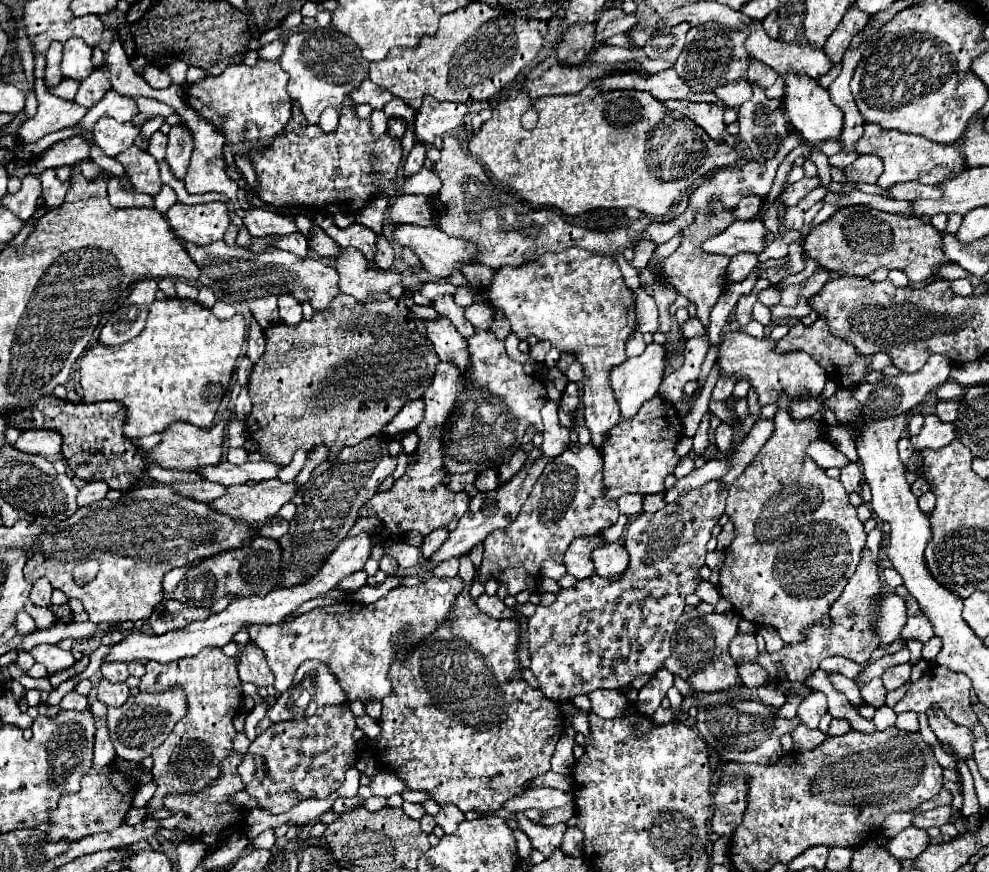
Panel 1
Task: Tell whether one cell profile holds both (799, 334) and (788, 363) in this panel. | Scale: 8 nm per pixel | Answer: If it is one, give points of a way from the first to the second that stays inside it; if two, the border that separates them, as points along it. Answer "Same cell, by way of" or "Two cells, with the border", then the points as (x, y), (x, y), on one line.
Two cells, with the border (776, 342), (777, 352), (806, 352), (809, 354), (813, 360), (817, 361), (817, 364), (821, 365), (828, 379)

